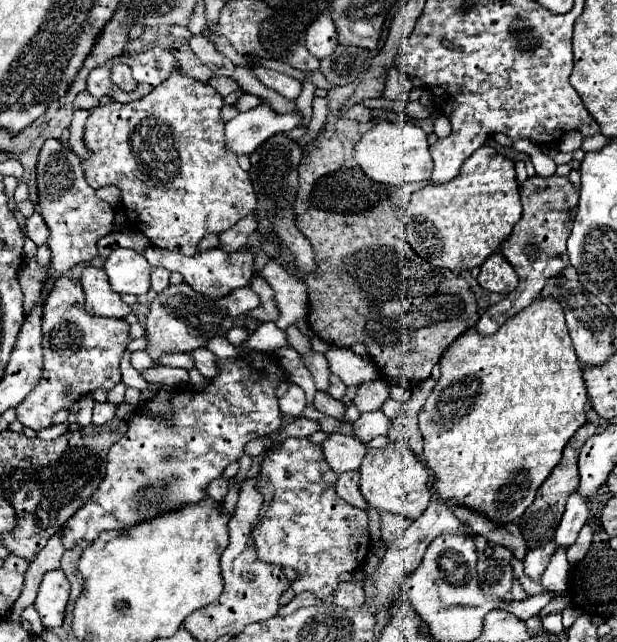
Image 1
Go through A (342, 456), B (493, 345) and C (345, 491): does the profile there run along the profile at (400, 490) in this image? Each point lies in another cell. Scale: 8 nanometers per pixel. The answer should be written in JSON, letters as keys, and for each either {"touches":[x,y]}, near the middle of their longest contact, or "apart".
{"A":{"touches":[363,457]},"B":{"touches":[432,480]},"C":{"touches":[361,491]}}

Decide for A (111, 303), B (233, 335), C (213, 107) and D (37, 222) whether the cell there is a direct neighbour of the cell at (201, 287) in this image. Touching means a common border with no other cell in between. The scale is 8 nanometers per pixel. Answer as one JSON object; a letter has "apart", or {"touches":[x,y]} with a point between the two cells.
{"A":"apart","B":"apart","C":{"touches":[173,251]},"D":"apart"}

